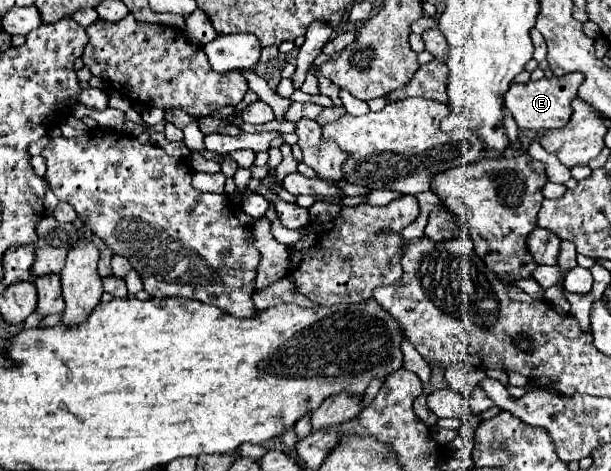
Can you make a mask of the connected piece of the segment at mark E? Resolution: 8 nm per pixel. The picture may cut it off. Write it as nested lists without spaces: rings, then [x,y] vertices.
[[[565,74],[561,78],[551,76],[551,78],[541,78],[537,82],[529,80],[527,84],[513,84],[503,100],[505,106],[511,110],[517,126],[521,130],[555,130],[555,128],[563,128],[569,118],[571,118],[571,102],[577,96],[577,88],[581,86],[583,76],[581,74]]]

